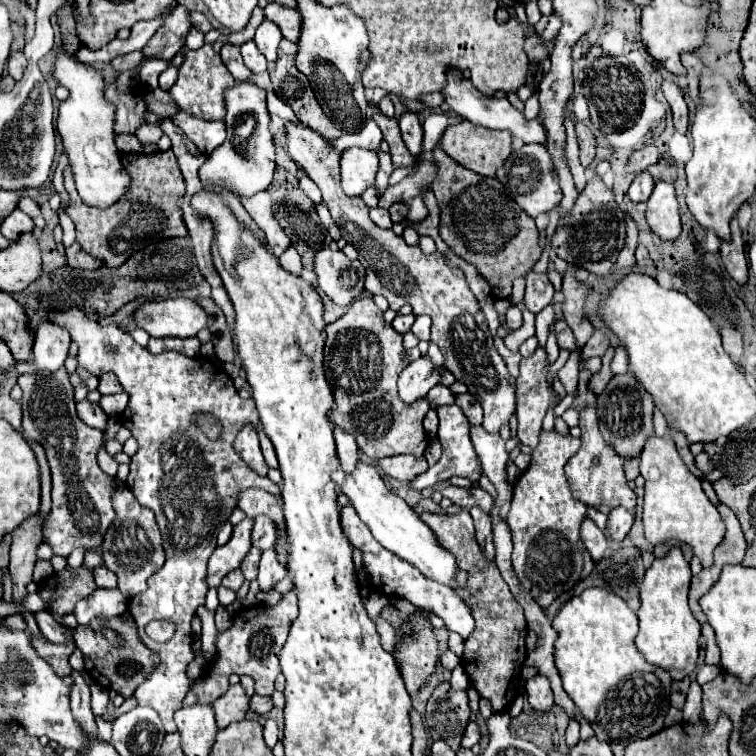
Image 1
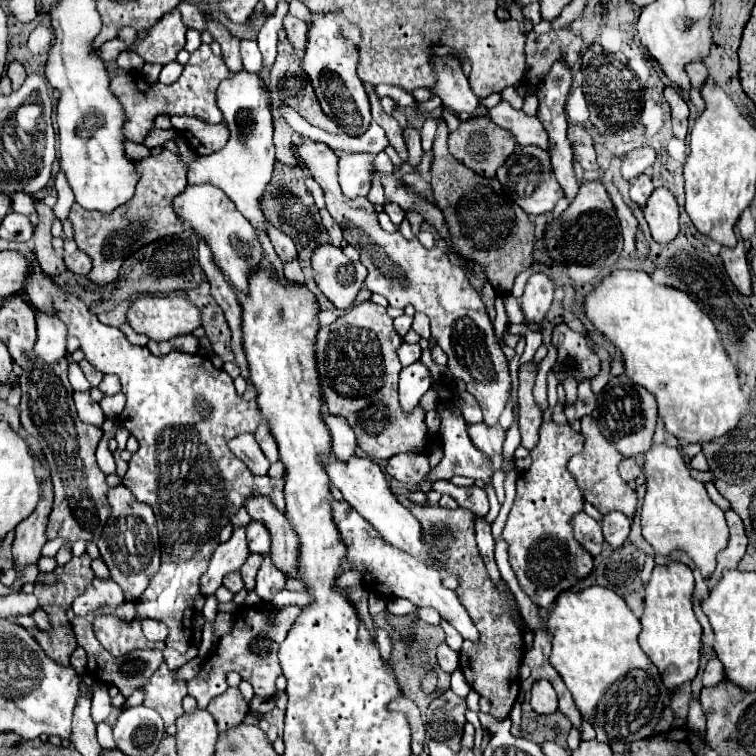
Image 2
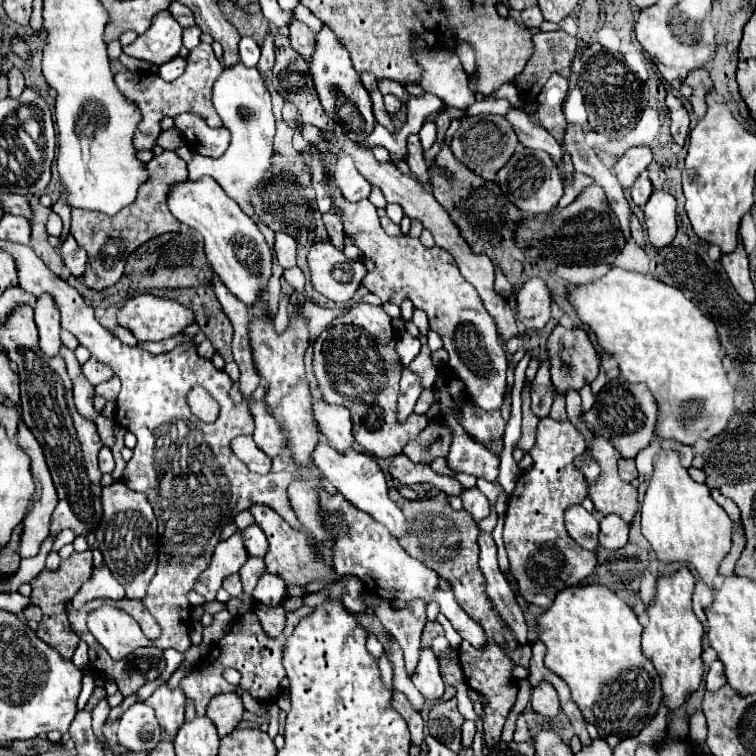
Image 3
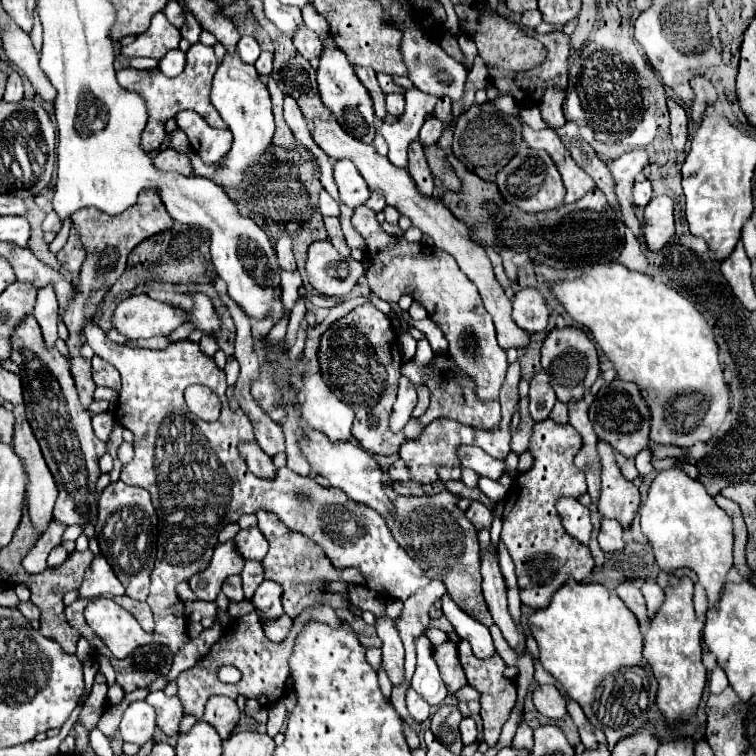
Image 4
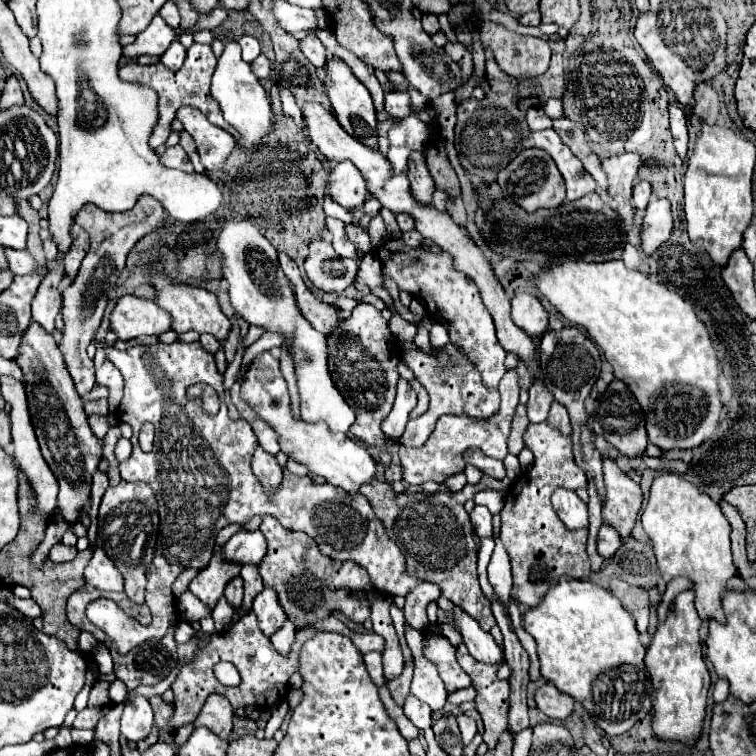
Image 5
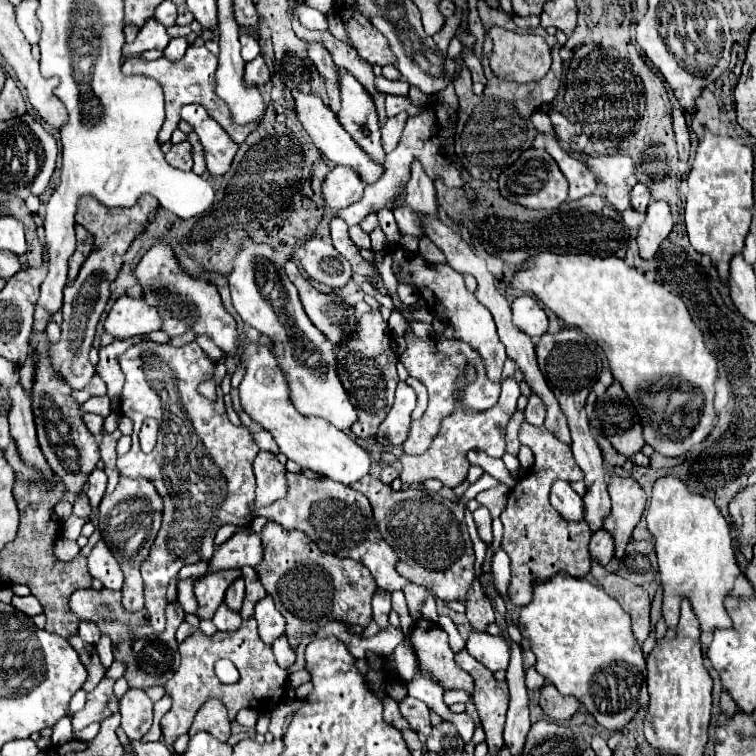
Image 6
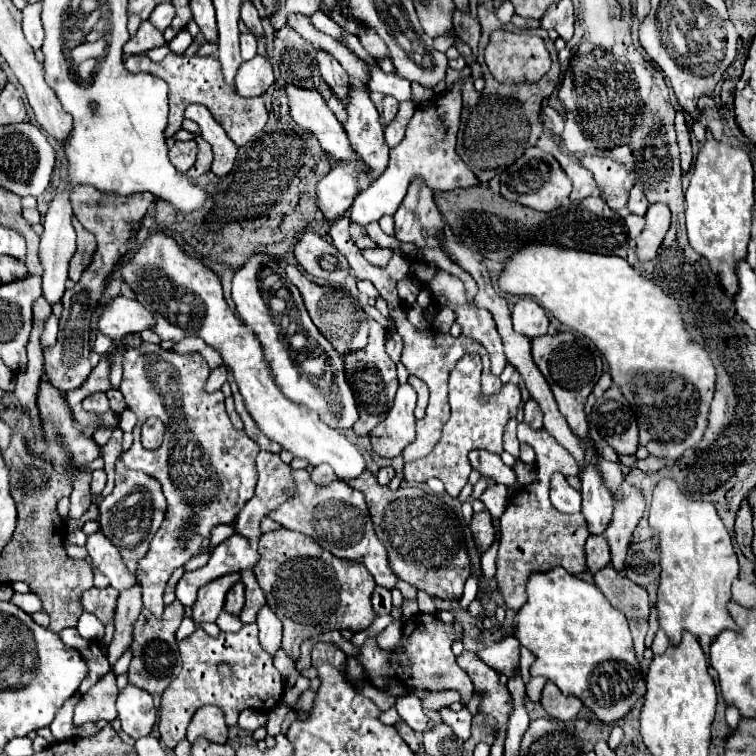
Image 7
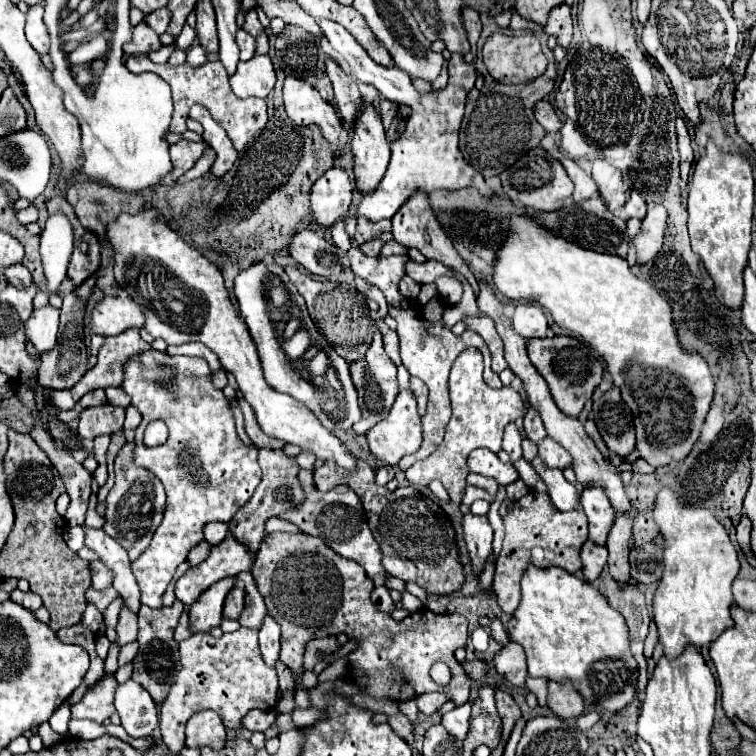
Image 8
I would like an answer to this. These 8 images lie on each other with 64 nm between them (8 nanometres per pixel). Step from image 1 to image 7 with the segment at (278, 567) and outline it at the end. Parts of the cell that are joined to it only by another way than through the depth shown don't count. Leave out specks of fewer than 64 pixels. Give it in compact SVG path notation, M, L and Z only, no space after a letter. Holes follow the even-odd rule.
M264 604L258 612L256 624L260 628L260 644L268 654L274 654L280 648L282 640L282 622L276 618L276 612L268 604Z

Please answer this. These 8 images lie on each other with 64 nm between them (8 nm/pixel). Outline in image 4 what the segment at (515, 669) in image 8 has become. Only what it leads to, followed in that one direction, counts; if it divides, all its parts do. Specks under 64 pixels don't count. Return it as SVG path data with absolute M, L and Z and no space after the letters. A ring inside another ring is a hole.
M448 594L442 596L442 610L444 610L446 618L450 620L450 624L454 626L454 632L462 640L470 642L472 652L478 658L488 658L488 656L492 656L492 652L496 652L488 628L484 628L480 622L472 620L472 616L468 616L464 610L460 610Z

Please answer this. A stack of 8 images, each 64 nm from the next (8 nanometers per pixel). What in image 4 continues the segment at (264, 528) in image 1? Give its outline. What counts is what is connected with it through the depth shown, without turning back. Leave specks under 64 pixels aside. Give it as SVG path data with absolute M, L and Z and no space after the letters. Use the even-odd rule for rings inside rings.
M258 528L240 530L234 540L236 540L236 546L240 548L240 554L246 560L262 560L268 552L268 542Z

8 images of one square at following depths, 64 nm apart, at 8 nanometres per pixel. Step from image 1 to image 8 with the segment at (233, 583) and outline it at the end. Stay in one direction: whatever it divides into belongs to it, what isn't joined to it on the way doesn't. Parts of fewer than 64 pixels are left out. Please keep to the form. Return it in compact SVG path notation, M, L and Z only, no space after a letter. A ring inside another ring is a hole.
M236 584L224 602L224 618L238 618L244 608L244 586Z

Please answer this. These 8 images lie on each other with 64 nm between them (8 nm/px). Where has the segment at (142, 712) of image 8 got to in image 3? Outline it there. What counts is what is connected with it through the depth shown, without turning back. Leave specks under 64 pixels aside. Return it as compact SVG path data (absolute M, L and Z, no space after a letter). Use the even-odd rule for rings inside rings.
M142 702L130 706L118 720L118 744L130 752L150 752L162 736L154 710Z

